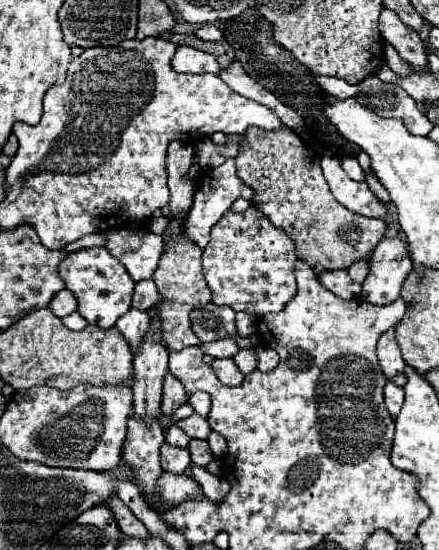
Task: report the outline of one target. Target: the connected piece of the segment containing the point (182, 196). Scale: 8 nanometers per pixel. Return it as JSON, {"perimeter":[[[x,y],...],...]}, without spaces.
{"perimeter":[[[170,142],[168,146],[168,188],[170,188],[170,220],[178,212],[188,212],[192,196],[196,192],[194,182],[188,176],[188,168],[194,164],[194,148],[184,142]]]}

